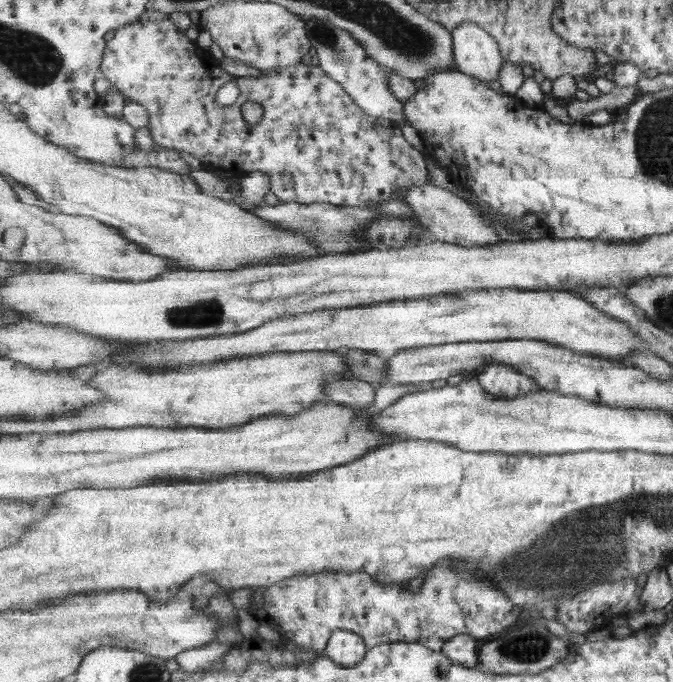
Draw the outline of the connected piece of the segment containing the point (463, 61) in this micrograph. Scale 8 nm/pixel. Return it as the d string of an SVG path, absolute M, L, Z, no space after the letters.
M464 21L452 31L454 60L459 73L485 82L498 80L506 58L498 40L481 26Z

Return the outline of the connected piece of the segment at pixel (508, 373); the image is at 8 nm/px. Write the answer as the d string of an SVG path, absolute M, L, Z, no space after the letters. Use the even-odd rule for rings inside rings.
M491 364L478 376L482 387L498 398L514 398L540 390L534 377L527 376L508 364Z

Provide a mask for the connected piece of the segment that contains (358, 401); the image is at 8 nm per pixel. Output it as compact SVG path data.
M357 378L338 380L326 384L327 401L341 403L347 407L367 409L375 404L375 386Z

